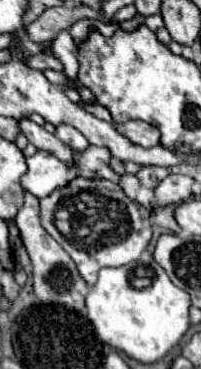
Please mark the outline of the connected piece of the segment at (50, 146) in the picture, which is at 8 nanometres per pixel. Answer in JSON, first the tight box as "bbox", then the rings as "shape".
{"bbox":[19,119,75,167],"shape":[[[21,119],[19,121],[21,133],[29,139],[29,143],[33,143],[37,149],[41,151],[49,151],[53,153],[57,159],[61,159],[67,167],[71,167],[75,163],[75,151],[69,149],[67,145],[63,145],[55,135],[47,133],[43,127],[39,127],[37,123],[29,121],[29,119]]]}

